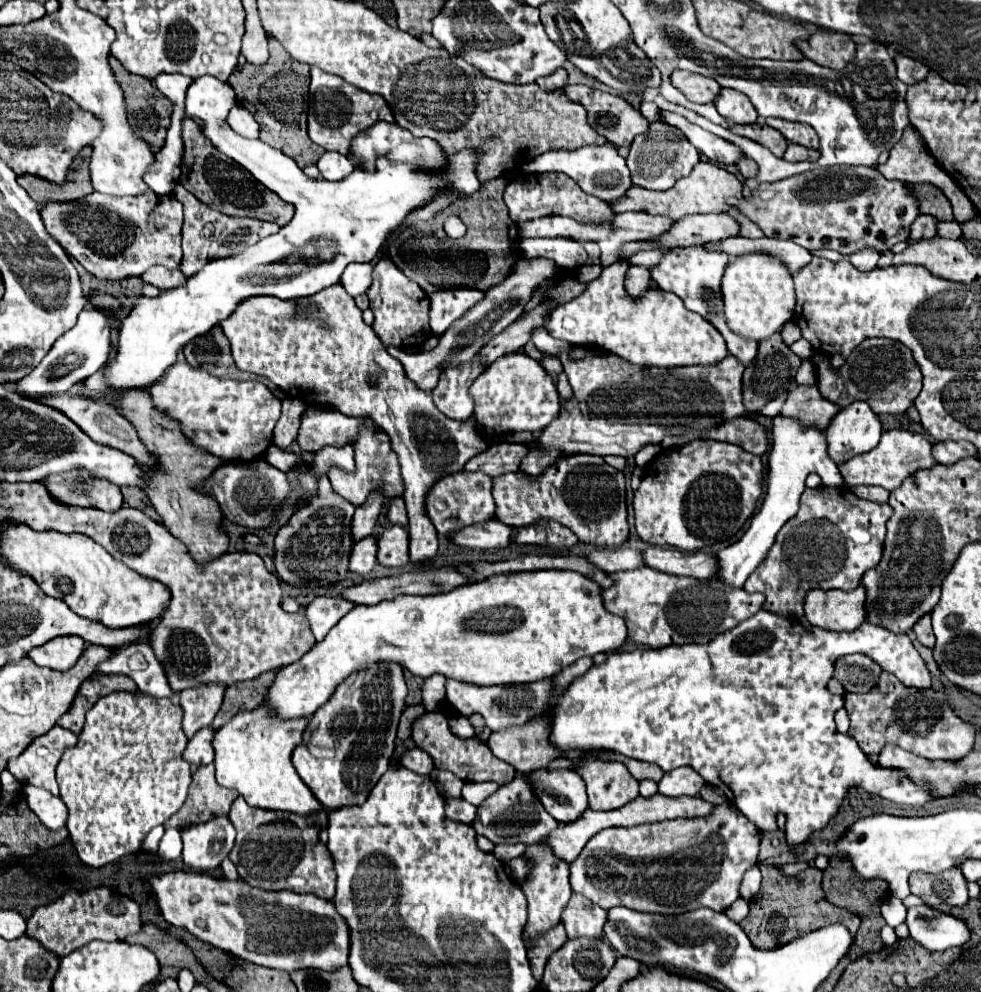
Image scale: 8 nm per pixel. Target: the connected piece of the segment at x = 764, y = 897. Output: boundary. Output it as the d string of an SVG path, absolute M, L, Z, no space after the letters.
M759 865L761 867L761 873L763 873L763 883L761 883L761 889L759 893L749 901L751 905L751 913L739 923L743 927L743 931L749 935L751 943L755 943L755 947L761 947L761 949L769 949L769 947L779 947L779 945L785 945L789 943L791 939L795 937L801 937L809 931L815 931L817 927L823 927L827 923L845 923L845 927L849 927L849 931L855 931L859 929L859 919L855 913L847 911L847 909L841 909L833 903L827 903L825 897L823 897L823 889L821 889L821 871L819 869L805 869L799 873L799 877L787 877L781 873L779 867L775 865Z

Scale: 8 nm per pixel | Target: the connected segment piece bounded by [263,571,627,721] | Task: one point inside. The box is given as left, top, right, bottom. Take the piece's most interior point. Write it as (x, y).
(518, 628)

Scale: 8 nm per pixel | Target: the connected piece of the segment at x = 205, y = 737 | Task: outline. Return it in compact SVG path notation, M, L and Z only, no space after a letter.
M211 727L201 729L193 739L189 739L187 749L183 751L183 759L189 761L189 763L195 765L195 767L211 763L211 761L213 761L211 739L213 739L213 729L211 729Z

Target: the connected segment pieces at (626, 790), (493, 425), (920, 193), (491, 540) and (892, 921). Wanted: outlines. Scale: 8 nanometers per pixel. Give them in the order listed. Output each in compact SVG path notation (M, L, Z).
M581 753L581 755L565 755L567 759L579 759L585 757L587 763L583 763L577 773L583 777L583 781L589 785L589 809L591 811L613 811L617 807L623 807L639 797L639 781L627 771L623 763L613 761L597 761L591 759L593 753Z
M511 353L491 363L469 389L475 409L473 419L479 431L487 439L499 439L515 431L543 431L553 419L559 417L561 399L559 391L549 373L543 371L541 363L527 357L525 353Z
M921 183L921 185L915 185L913 191L921 199L921 213L937 215L937 219L941 219L941 221L953 219L949 199L943 195L943 191L939 187L929 185L929 183Z
M497 519L485 523L485 527L467 527L461 535L453 535L451 543L469 549L505 549L513 543L513 527Z
M889 897L880 907L882 917L887 925L891 925L893 928L905 921L905 911L907 909L903 909L903 903L897 897Z

